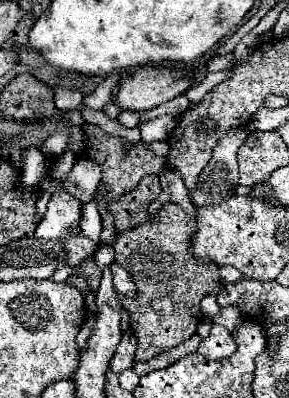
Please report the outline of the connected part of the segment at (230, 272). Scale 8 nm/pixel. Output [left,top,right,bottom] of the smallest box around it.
[220,266,242,284]

